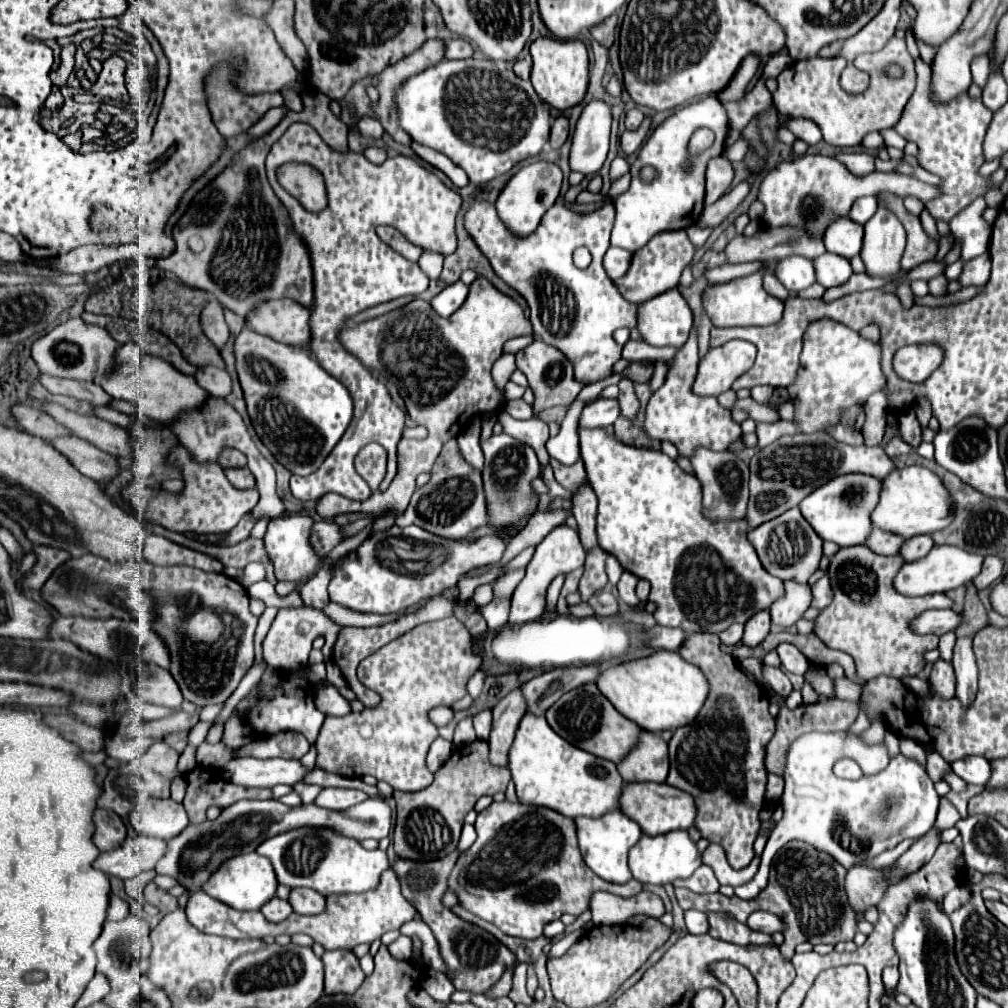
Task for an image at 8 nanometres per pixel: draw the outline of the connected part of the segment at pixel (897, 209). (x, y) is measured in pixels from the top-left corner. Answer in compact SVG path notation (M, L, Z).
M882 193L878 195L878 199L886 197L886 201L894 203L892 209L896 213L896 217L900 219L900 223L904 225L906 229L906 235L908 235L908 241L906 241L906 249L904 249L904 255L902 255L902 269L904 271L910 271L926 261L932 261L938 253L938 245L924 233L922 225L920 225L920 219L914 217L912 213L908 213L902 205L902 199L896 197L896 195L890 195L890 193Z

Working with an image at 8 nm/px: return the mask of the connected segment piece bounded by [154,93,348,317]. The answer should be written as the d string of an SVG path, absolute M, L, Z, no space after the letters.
M316 93L302 113L288 111L270 133L242 149L240 159L218 173L190 201L186 213L172 229L176 251L166 259L158 259L154 265L162 271L172 271L190 287L212 293L226 309L240 317L246 317L258 303L270 299L290 298L310 308L314 300L310 251L294 231L288 209L274 195L264 173L264 161L266 151L270 151L276 139L298 121L312 125L326 145L346 153L348 125L330 113L328 103L330 99L326 95Z

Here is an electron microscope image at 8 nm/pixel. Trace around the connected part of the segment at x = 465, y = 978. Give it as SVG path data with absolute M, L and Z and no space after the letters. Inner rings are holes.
M458 851L446 855L444 859L428 861L428 863L420 863L420 861L412 863L412 861L396 859L394 871L400 879L404 897L416 907L416 911L422 915L422 921L432 929L432 933L440 945L442 957L448 965L448 977L452 979L454 987L466 989L470 993L484 993L500 979L504 969L512 967L516 957L508 947L504 947L490 933L458 919L450 909L446 909L440 903L440 897L446 891L446 877L450 875L456 859L458 859Z

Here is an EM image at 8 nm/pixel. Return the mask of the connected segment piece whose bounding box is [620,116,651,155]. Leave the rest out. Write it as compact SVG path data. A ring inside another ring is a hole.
M646 116L642 125L640 125L636 131L626 130L622 133L622 137L620 137L622 143L620 143L620 147L622 147L622 151L624 151L626 155L632 155L632 153L636 153L636 151L640 149L640 145L644 143L650 126L650 117Z

